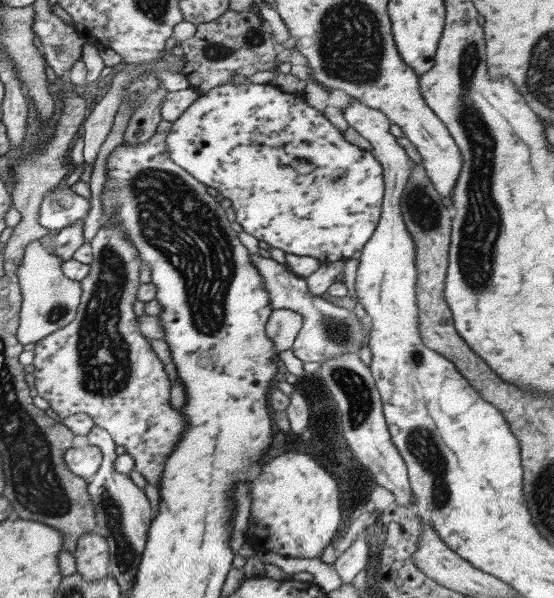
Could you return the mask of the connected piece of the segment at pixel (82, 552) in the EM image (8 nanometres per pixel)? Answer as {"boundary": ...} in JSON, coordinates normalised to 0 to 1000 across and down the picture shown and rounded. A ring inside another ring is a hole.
{"boundary":[[[168,890],[143,896],[130,928],[137,957],[146,960],[153,973],[193,963],[199,935],[193,908],[186,898]]]}

